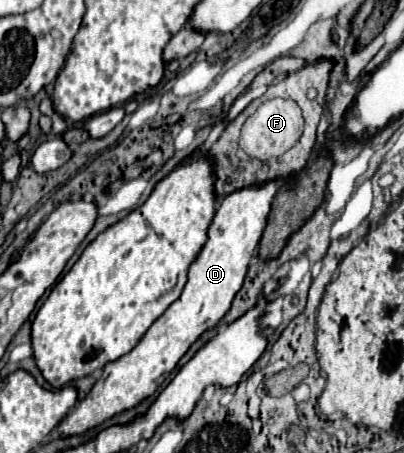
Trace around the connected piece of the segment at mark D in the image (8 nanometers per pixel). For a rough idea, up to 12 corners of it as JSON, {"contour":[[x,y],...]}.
{"contour":[[277,181],[227,195],[181,297],[53,437],[151,397],[243,287]]}

